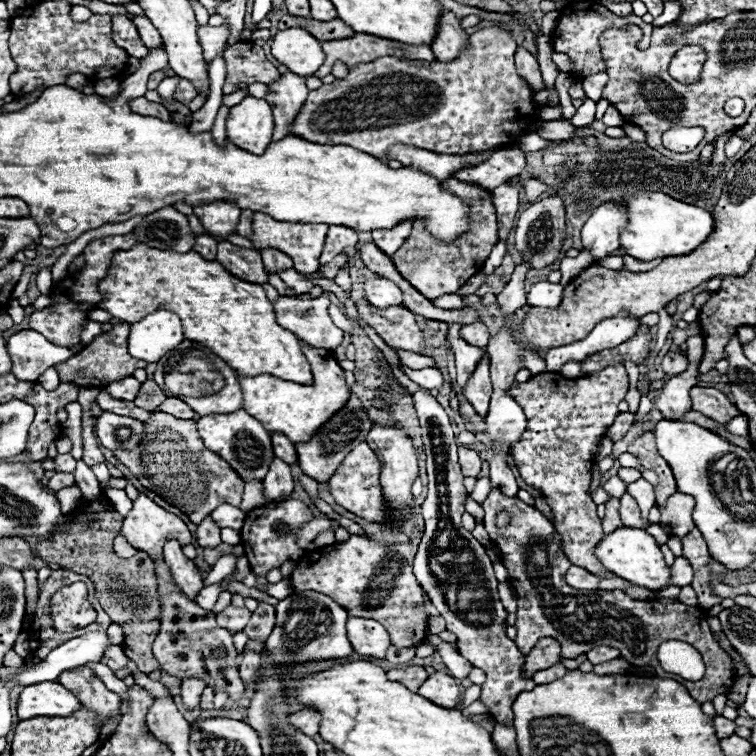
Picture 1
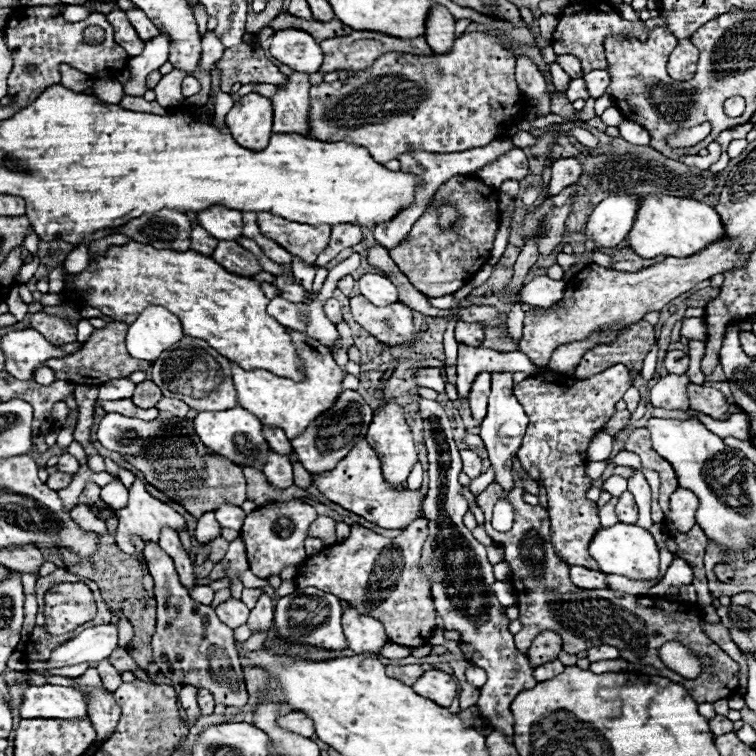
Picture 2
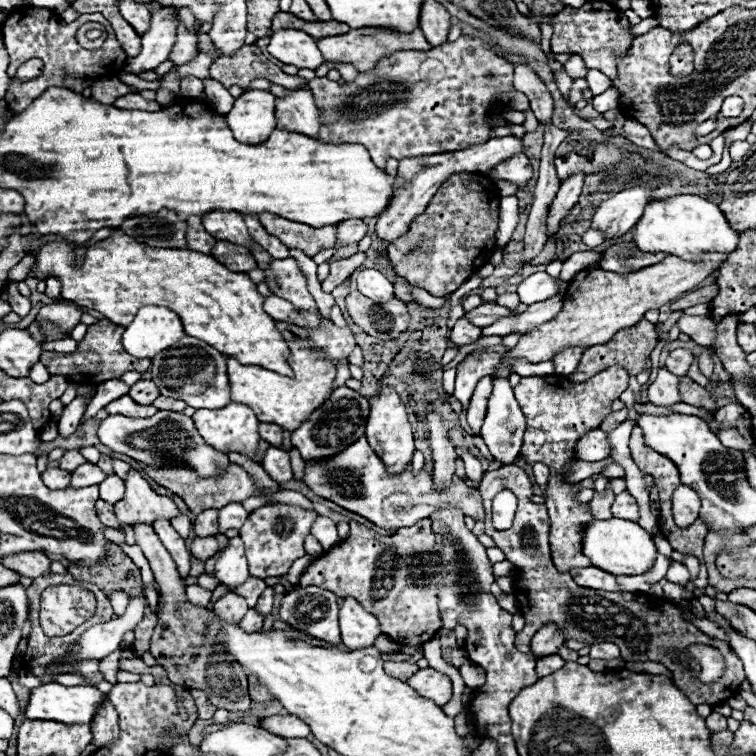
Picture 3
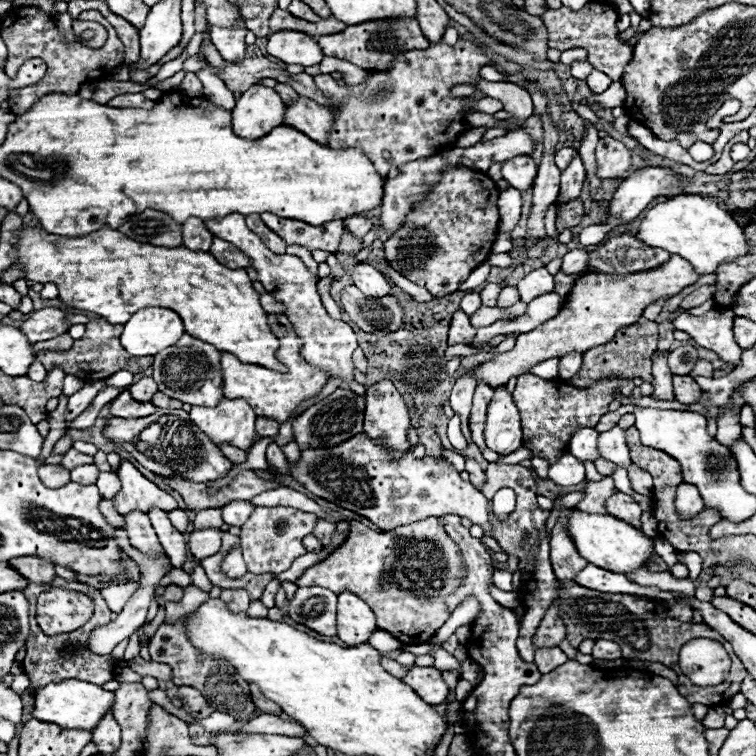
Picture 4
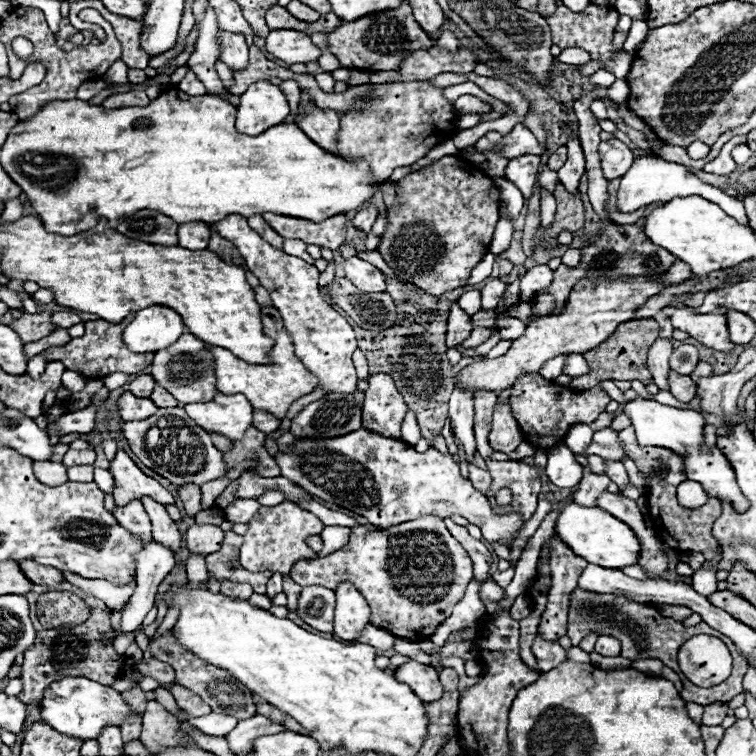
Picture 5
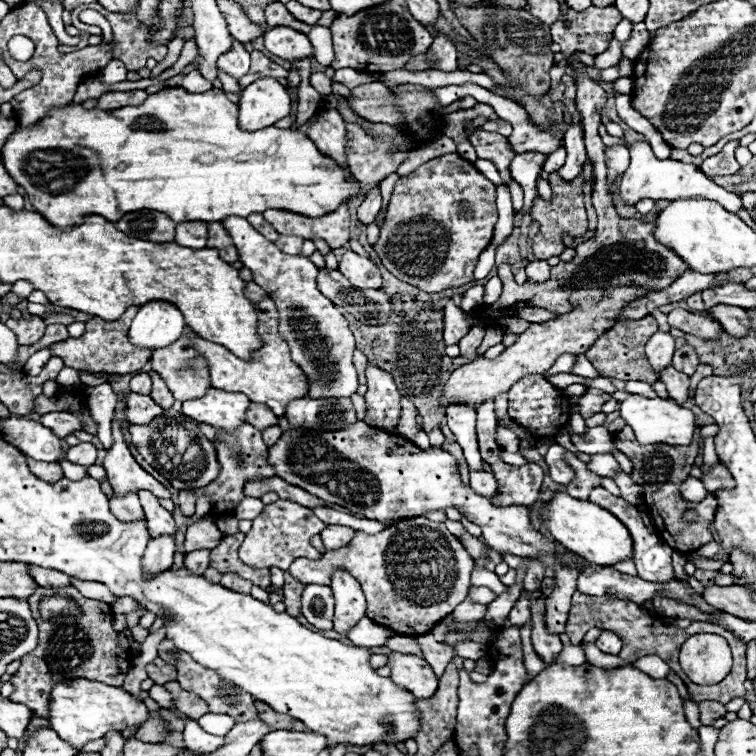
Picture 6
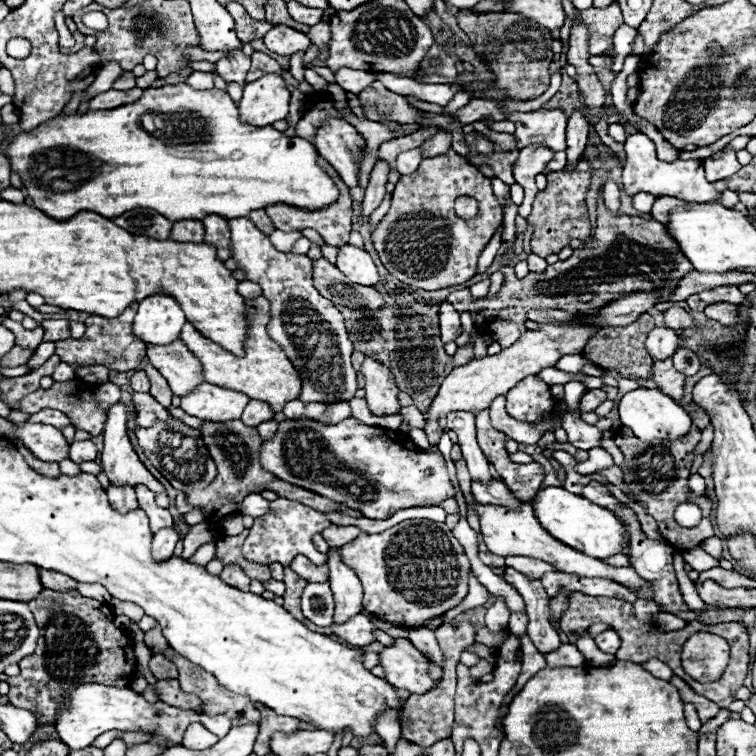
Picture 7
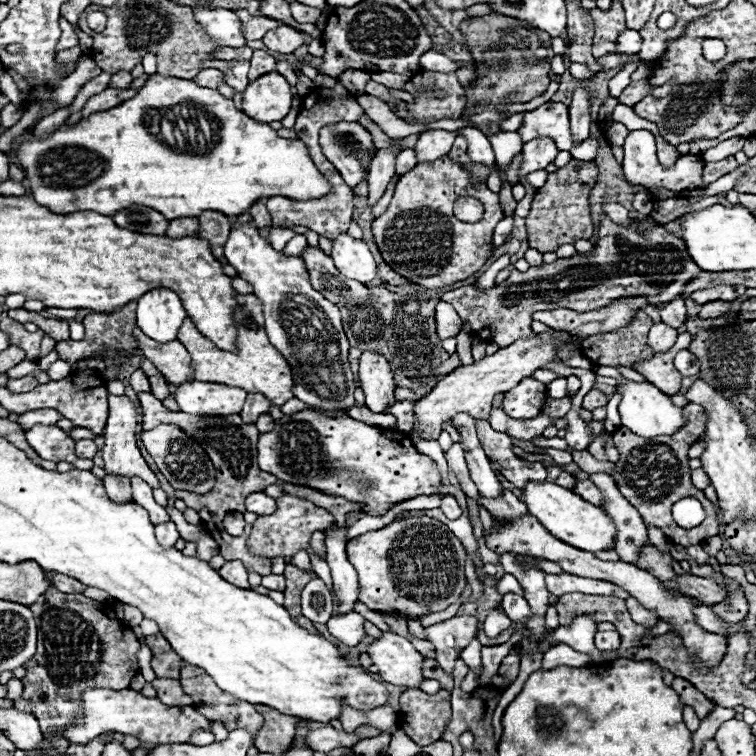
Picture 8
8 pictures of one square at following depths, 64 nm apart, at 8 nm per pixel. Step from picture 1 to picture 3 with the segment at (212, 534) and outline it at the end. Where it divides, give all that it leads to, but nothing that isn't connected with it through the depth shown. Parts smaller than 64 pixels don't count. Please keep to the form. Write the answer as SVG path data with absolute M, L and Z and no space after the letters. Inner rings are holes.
M206 510L204 514L198 514L194 522L194 532L196 536L218 534L218 510Z

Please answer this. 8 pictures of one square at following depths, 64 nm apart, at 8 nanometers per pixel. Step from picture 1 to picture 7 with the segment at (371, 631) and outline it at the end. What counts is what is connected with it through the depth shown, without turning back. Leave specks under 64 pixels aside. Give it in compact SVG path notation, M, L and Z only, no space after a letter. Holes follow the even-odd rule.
M332 546L328 552L328 568L330 568L330 586L336 602L334 622L346 622L352 616L360 614L362 586L354 570L350 566L344 566L344 562L340 560L336 546Z

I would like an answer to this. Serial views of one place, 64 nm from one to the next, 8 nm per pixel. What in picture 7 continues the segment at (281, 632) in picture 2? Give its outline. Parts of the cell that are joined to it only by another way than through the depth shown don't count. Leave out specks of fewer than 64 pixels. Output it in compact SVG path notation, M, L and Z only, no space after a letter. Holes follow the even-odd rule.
M310 582L304 588L302 594L302 612L304 616L318 624L318 626L330 626L334 616L334 602L328 582Z

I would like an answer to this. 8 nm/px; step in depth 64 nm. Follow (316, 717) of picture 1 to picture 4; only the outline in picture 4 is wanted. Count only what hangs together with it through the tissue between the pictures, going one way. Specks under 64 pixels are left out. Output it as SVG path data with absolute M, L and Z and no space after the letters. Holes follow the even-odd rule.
M260 714L248 722L244 722L238 730L240 734L282 734L282 736L304 736L306 730L298 722L288 722L282 718L274 718L270 714Z

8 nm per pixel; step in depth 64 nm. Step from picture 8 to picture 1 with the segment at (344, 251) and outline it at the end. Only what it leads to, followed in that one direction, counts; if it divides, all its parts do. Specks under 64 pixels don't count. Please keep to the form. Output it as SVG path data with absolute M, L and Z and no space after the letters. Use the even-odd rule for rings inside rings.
M382 276L368 278L364 282L364 294L366 294L366 300L372 302L372 306L376 306L376 308L388 308L388 306L402 304L400 288Z

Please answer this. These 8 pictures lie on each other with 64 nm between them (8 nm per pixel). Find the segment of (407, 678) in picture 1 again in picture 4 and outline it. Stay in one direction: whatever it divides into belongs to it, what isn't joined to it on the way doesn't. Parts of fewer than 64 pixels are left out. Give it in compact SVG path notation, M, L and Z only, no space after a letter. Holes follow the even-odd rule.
M382 658L380 664L384 666L386 672L390 672L390 674L396 676L396 678L402 678L402 676L406 674L406 670L408 670L408 666L402 666L402 664L398 664L396 660L390 660L390 658Z

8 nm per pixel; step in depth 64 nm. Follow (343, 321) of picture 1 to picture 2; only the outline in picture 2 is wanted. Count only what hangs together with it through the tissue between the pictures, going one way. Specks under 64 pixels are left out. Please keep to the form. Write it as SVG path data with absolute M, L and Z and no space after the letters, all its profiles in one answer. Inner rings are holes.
M328 298L328 300L324 302L324 314L326 314L326 316L332 320L332 322L338 322L338 320L342 318L338 300L334 300L334 298Z

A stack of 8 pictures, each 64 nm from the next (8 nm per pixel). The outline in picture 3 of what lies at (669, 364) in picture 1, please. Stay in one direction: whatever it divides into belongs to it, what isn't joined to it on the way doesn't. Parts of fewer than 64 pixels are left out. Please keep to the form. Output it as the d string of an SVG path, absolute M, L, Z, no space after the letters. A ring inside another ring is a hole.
M676 348L670 352L670 356L666 358L666 368L676 374L676 376L686 376L690 366L694 362L694 352L688 348Z

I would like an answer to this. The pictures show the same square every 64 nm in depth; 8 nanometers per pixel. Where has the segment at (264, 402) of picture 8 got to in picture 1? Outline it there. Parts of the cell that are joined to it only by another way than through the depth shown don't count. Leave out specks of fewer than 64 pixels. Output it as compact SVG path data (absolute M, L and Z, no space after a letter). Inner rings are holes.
M270 432L272 434L272 446L274 446L274 454L276 458L288 462L288 464L294 464L296 462L296 448L294 444L280 432Z

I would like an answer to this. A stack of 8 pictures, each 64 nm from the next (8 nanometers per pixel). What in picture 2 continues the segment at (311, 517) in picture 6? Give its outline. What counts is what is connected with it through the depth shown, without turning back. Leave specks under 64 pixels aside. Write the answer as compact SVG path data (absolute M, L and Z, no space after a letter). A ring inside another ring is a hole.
M290 500L290 502L272 502L266 506L256 508L250 512L244 520L244 526L240 530L240 538L246 544L246 554L250 562L250 570L258 578L268 578L274 574L280 574L290 564L300 564L306 560L304 552L304 540L308 536L310 524L318 518L316 510L302 502L302 500Z

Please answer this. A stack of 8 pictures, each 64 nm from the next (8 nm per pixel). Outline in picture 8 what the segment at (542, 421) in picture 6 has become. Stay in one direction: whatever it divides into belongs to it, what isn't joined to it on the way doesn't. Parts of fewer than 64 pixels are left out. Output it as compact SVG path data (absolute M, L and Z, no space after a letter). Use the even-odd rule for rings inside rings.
M524 378L520 380L518 386L514 386L510 392L504 394L502 410L516 420L536 418L542 412L544 398L546 398L546 384L534 378Z

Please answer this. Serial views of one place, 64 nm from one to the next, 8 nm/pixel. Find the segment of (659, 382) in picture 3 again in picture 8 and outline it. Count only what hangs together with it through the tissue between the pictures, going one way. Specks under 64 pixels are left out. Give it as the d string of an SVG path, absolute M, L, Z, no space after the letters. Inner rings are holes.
M656 322L656 324L650 328L648 344L654 348L654 352L666 352L666 350L670 350L670 346L676 342L676 336L678 336L678 330L676 330L676 328L666 326L664 322Z

